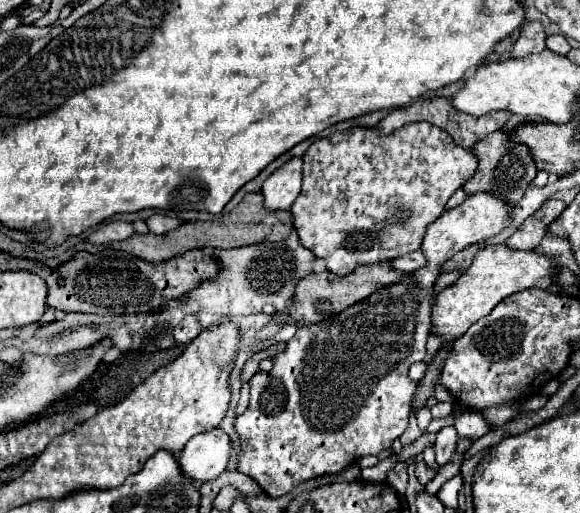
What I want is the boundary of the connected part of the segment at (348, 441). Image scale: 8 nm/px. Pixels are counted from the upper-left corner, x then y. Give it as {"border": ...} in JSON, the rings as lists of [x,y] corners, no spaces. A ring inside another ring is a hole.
{"border":[[[491,193],[469,195],[465,203],[445,211],[435,223],[431,223],[431,227],[427,227],[427,235],[421,243],[421,251],[427,259],[425,267],[411,271],[409,277],[371,293],[371,297],[347,307],[331,319],[299,327],[285,349],[271,357],[273,369],[257,371],[249,381],[249,407],[235,419],[235,429],[241,441],[237,469],[249,475],[269,497],[281,497],[303,481],[339,473],[341,469],[353,465],[359,457],[377,455],[379,451],[389,449],[393,439],[407,429],[411,399],[417,389],[417,383],[407,377],[407,371],[413,363],[425,359],[433,287],[443,263],[457,251],[501,233],[509,223],[509,217],[511,207],[501,199],[495,199]]]}

